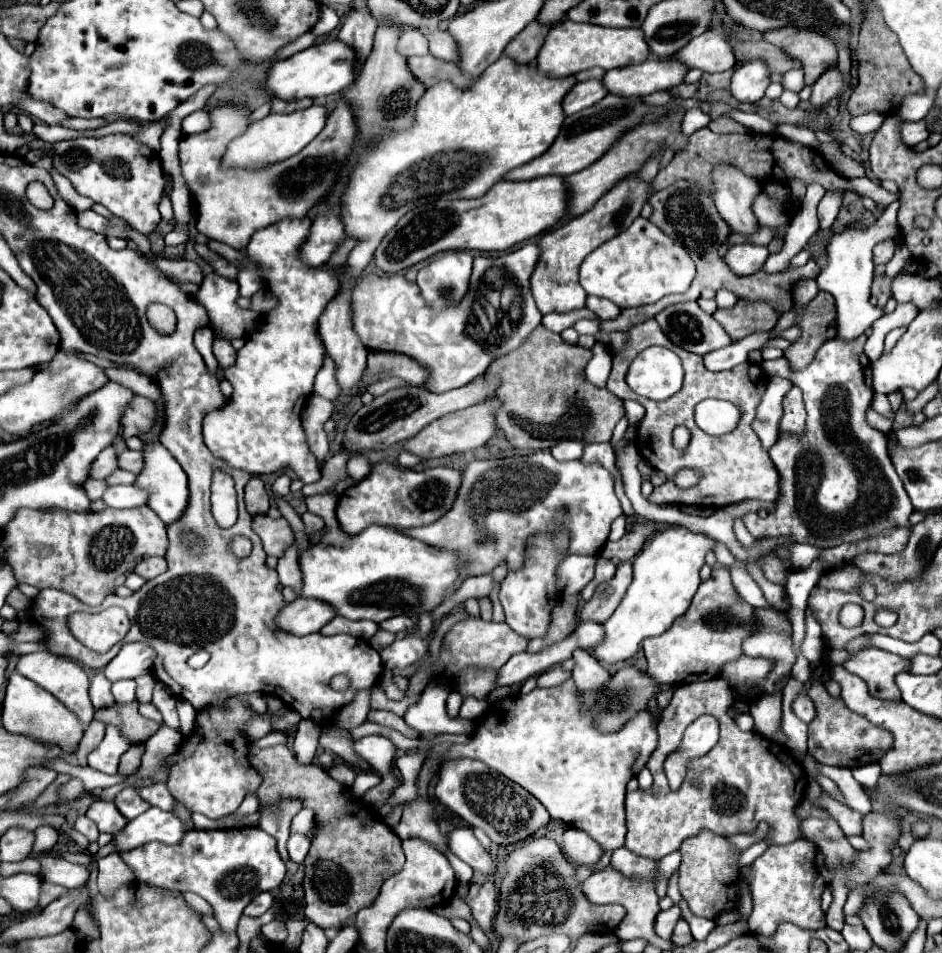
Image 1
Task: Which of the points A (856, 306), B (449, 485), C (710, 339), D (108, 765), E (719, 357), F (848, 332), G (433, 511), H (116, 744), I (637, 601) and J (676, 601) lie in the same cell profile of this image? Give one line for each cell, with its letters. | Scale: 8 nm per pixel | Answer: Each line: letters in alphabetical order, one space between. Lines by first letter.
A F
B G
C
D H
E
I J

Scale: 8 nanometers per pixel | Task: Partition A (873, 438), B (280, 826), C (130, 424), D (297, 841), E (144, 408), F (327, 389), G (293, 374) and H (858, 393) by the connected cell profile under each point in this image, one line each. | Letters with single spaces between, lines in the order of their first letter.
A H
B
C E
D
F
G

